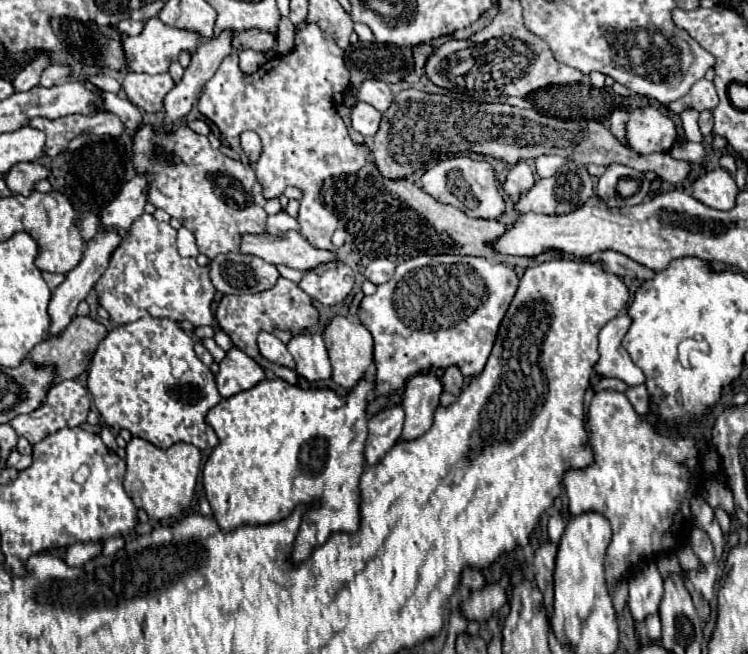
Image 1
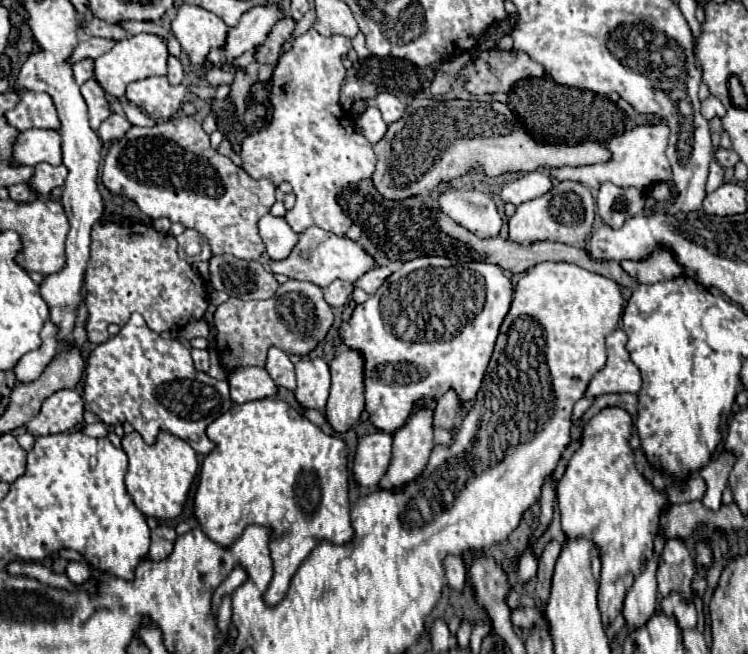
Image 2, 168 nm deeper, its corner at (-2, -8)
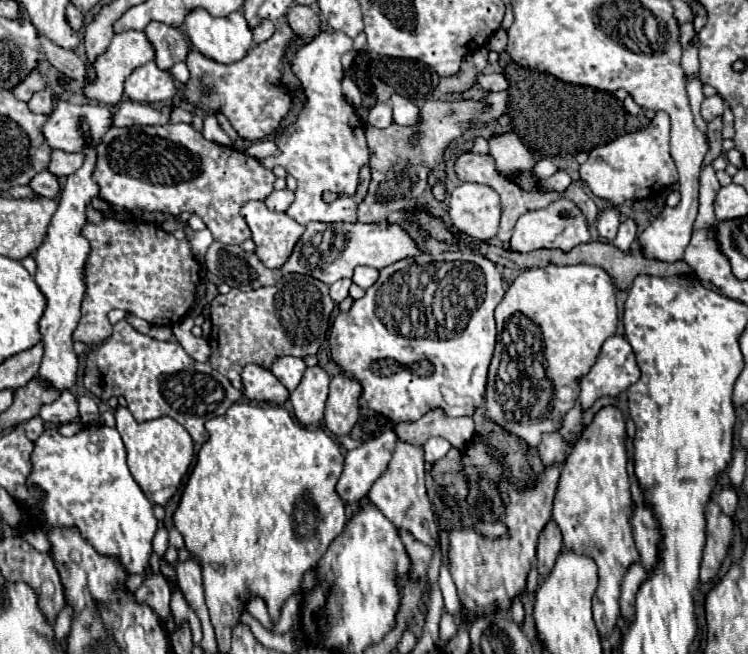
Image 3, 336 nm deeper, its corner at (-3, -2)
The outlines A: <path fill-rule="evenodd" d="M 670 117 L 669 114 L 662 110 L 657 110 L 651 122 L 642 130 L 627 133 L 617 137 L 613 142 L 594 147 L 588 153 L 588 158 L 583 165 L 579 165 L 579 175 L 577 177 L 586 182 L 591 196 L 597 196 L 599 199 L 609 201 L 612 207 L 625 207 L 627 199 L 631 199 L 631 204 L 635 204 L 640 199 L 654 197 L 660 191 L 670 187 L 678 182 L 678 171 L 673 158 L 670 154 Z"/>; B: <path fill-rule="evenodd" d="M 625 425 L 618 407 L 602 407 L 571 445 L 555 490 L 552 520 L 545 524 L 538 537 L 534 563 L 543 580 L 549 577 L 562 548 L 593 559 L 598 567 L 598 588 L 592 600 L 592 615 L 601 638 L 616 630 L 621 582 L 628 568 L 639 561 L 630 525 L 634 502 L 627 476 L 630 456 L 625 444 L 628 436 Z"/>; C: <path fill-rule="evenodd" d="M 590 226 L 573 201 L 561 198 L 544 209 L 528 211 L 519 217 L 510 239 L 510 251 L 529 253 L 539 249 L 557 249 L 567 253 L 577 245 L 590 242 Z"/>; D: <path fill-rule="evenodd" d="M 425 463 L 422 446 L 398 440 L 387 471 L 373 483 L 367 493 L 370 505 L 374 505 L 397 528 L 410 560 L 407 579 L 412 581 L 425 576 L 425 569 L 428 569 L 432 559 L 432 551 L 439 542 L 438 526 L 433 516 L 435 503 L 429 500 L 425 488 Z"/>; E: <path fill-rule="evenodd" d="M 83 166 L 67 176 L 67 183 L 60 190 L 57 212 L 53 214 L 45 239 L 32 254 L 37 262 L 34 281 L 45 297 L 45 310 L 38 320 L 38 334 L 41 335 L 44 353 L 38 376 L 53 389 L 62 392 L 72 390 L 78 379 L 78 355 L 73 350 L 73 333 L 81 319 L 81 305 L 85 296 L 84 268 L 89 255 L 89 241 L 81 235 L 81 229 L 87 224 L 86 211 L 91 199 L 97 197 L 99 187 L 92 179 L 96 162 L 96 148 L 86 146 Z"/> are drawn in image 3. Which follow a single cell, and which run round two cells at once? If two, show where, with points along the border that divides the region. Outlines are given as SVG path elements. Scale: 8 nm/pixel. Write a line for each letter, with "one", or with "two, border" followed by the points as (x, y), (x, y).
A: one
B: two, border (552, 519), (561, 532), (561, 540), (564, 547)
C: one
D: two, border (397, 528), (408, 530), (416, 538), (433, 548)
E: one

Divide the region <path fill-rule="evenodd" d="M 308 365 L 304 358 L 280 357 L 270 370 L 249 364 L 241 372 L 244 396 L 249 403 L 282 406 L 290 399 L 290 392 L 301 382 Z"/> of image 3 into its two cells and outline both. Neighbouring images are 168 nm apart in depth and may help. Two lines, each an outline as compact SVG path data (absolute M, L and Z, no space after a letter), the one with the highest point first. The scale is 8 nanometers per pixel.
M285 356L277 359L270 370L283 383L283 386L292 392L301 382L306 369L308 365L305 364L304 358Z
M249 364L241 372L241 378L243 394L250 400L249 403L282 406L290 399L289 390L271 373L271 370Z

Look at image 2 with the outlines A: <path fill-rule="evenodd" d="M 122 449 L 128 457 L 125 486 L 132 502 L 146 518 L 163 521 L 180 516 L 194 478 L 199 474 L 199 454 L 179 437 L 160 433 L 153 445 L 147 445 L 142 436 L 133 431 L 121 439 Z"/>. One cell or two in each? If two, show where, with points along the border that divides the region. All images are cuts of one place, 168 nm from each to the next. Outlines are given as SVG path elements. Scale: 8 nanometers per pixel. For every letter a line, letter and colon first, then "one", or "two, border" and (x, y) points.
A: one

